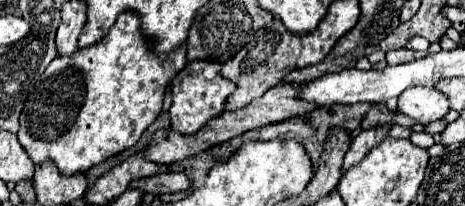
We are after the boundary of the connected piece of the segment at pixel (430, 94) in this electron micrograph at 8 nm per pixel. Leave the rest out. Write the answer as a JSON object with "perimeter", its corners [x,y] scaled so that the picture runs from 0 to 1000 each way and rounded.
{"perimeter":[[[877,427],[856,466],[856,534],[903,602],[925,602],[963,553],[963,466],[938,427]]]}

